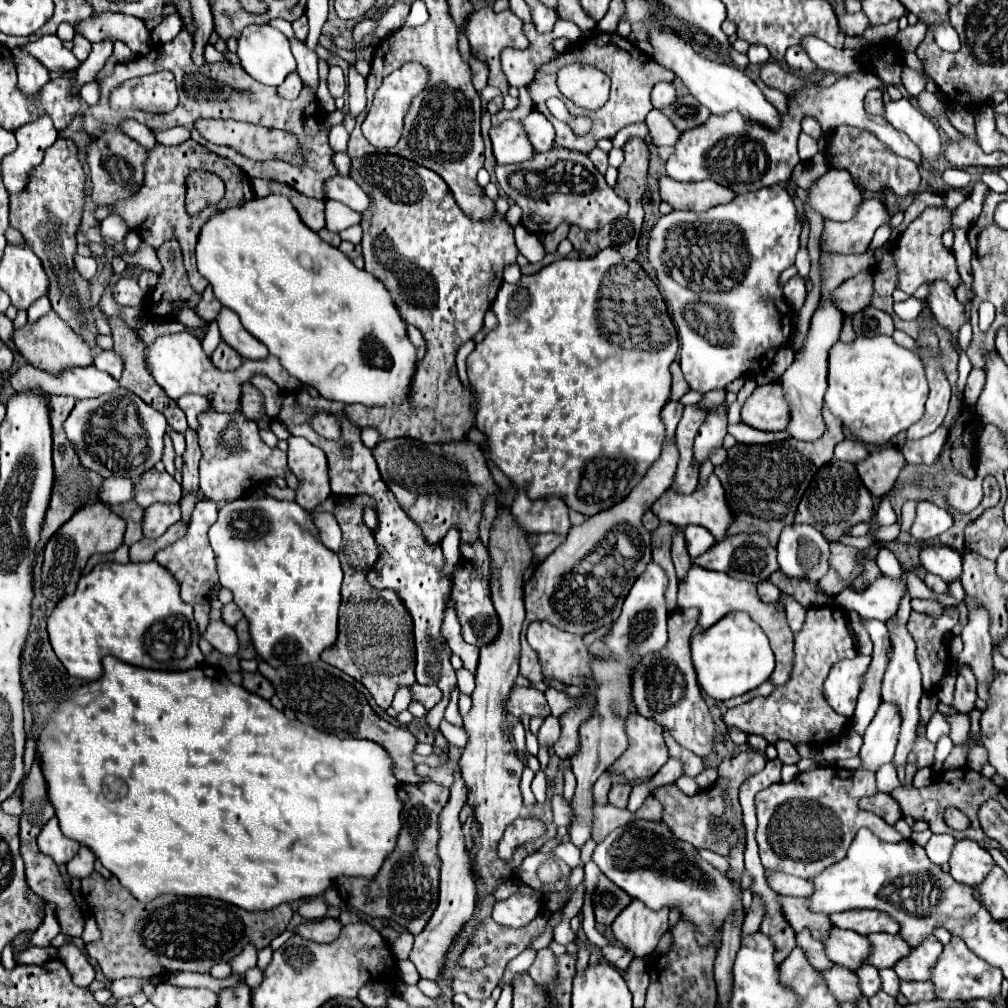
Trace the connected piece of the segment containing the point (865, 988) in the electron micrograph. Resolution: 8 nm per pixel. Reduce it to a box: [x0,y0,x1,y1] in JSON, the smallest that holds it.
[858,963,880,997]

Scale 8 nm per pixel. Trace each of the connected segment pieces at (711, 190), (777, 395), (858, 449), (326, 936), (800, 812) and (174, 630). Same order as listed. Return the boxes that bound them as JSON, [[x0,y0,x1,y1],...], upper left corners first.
[[658,177,734,211],[742,383,788,431],[834,439,868,463],[296,917,342,943],[756,767,902,879],[48,561,204,681]]

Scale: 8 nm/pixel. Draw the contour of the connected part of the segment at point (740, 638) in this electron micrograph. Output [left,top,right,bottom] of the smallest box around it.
[690,613,776,701]

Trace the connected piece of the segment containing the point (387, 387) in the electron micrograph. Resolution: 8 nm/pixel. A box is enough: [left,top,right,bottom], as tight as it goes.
[196,193,416,409]

